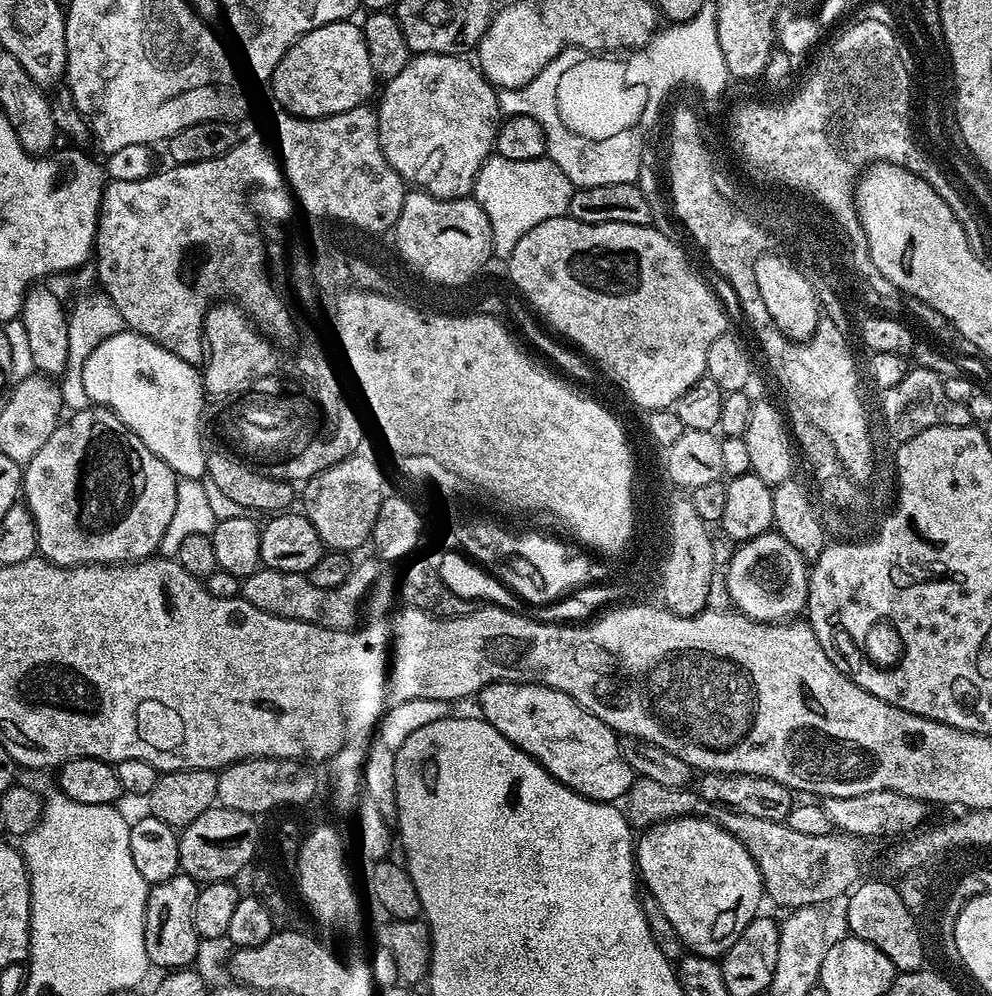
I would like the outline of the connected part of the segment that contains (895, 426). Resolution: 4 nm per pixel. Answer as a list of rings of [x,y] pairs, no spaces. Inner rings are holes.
[[[912,366],[896,386],[883,389],[884,424],[896,442],[903,442],[938,426],[966,426],[973,423],[967,404],[954,402],[946,394],[944,377],[934,370]]]

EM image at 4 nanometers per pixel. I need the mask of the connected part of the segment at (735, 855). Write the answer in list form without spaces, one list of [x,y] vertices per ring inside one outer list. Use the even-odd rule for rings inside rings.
[[[683,816],[654,824],[639,837],[636,846],[636,866],[643,887],[652,891],[677,937],[688,944],[698,956],[723,957],[738,942],[742,930],[761,911],[760,899],[765,899],[764,879],[744,843],[722,826],[702,816]]]

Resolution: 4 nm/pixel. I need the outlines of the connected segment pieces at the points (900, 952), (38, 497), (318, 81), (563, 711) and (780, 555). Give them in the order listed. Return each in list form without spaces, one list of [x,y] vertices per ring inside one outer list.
[[[870,880],[867,882],[863,881],[862,883],[858,884],[856,888],[854,888],[851,892],[851,894],[847,897],[848,900],[848,929],[847,931],[851,933],[853,936],[857,936],[858,938],[862,938],[863,940],[869,940],[872,945],[877,946],[878,950],[882,950],[884,954],[891,960],[891,964],[896,967],[897,971],[900,972],[914,972],[914,971],[919,971],[923,967],[923,960],[924,960],[924,948],[926,952],[926,946],[924,943],[924,938],[923,935],[914,920],[913,916],[910,914],[908,910],[906,910],[905,903],[902,902],[902,898],[899,894],[899,891],[895,887],[892,888],[891,886],[882,881],[882,880]]]
[[[89,406],[67,418],[50,434],[46,446],[22,468],[22,500],[36,527],[39,555],[63,568],[77,568],[79,564],[131,564],[149,559],[159,549],[162,534],[172,520],[176,473],[141,451],[107,408]]]
[[[335,20],[321,28],[310,30],[297,40],[295,46],[284,56],[282,65],[282,87],[286,93],[289,105],[293,104],[295,111],[305,118],[319,118],[322,116],[337,116],[349,112],[351,108],[359,108],[369,103],[368,99],[376,92],[376,67],[372,61],[371,48],[368,37],[359,23],[352,24],[348,20]]]
[[[500,680],[496,684],[491,684],[482,689],[478,694],[478,701],[484,707],[482,712],[483,719],[487,720],[488,723],[493,724],[502,735],[507,737],[508,740],[512,741],[513,744],[517,744],[519,748],[523,749],[524,752],[528,752],[533,756],[556,780],[561,780],[564,784],[567,784],[570,788],[575,788],[576,793],[580,796],[585,796],[591,800],[602,800],[605,802],[616,802],[620,799],[627,797],[629,790],[632,788],[634,783],[634,773],[632,770],[632,764],[628,760],[625,749],[620,749],[617,733],[612,731],[612,728],[606,722],[602,722],[594,713],[590,710],[586,710],[584,707],[577,702],[574,697],[570,694],[566,694],[562,690],[557,688],[548,688],[545,684],[522,684],[519,682],[513,682],[510,680]]]
[[[769,530],[737,548],[728,564],[728,596],[736,603],[735,611],[763,624],[783,624],[807,609],[810,564],[786,538]]]

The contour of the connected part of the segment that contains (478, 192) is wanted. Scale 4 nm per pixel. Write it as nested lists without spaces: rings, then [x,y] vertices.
[[[499,154],[489,156],[480,168],[479,174],[476,175],[474,196],[484,207],[484,212],[492,222],[492,246],[495,255],[504,256],[504,258],[511,257],[514,246],[518,246],[518,242],[527,232],[534,230],[534,226],[550,218],[565,215],[572,201],[573,191],[574,185],[570,182],[570,178],[566,178],[564,171],[550,158],[515,160]]]

